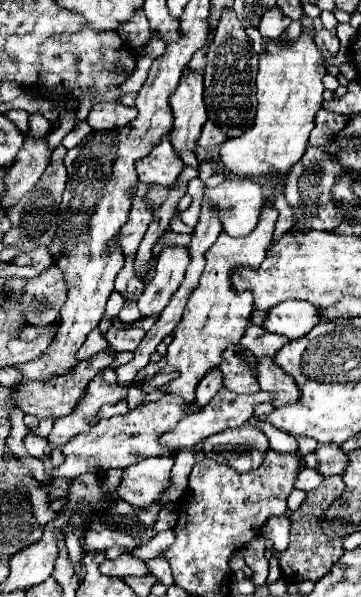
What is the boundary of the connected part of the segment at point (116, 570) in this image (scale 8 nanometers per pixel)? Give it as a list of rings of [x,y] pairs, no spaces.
[[[127,552],[121,554],[121,556],[115,558],[115,560],[107,560],[107,558],[105,558],[105,560],[99,564],[99,570],[101,570],[103,576],[119,576],[119,578],[123,578],[123,576],[147,576],[147,574],[149,574],[145,562],[133,558],[133,556],[127,554]]]

